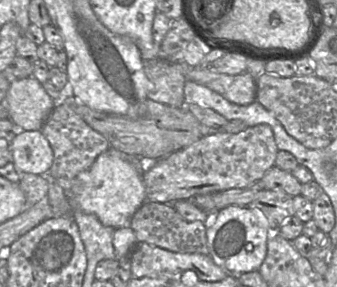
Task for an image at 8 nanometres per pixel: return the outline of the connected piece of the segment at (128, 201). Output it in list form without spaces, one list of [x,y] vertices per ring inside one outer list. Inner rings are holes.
[[[110,147],[96,158],[89,170],[79,174],[76,183],[72,189],[67,192],[67,196],[71,201],[72,211],[73,206],[75,206],[85,213],[97,216],[103,225],[118,229],[129,226],[134,213],[146,201],[146,190],[143,176],[136,170],[133,164],[123,157],[122,152]]]

